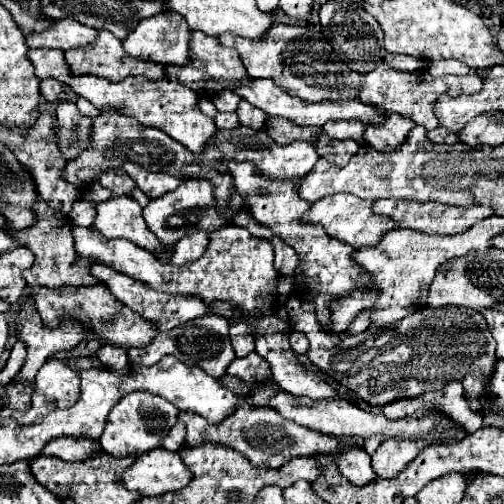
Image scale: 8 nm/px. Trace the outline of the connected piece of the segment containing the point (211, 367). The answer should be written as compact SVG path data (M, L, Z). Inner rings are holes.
M199 316L195 320L189 320L187 324L181 324L179 328L171 328L167 332L159 332L155 336L155 340L147 346L147 348L133 348L127 352L127 356L131 358L131 364L139 364L139 366L153 366L155 362L159 362L163 356L173 354L175 358L179 358L181 362L185 362L187 366L197 366L203 368L209 376L223 376L229 362L235 358L235 352L231 348L231 342L227 340L227 328L229 322L223 316Z

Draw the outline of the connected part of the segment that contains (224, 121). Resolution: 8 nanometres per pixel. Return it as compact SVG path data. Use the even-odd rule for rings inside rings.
M217 112L215 124L217 124L217 128L235 128L235 126L239 126L239 120L237 120L235 112Z

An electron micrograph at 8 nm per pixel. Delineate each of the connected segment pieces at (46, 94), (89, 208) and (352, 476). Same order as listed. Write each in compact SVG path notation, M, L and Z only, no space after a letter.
M43 80L41 82L41 96L47 102L61 102L63 100L63 84L57 80Z
M79 200L79 202L75 202L75 208L73 208L69 220L75 226L93 226L95 216L97 216L97 202Z
M359 446L343 448L337 462L339 462L337 464L339 472L355 486L365 486L377 480L377 474L371 468L371 458Z

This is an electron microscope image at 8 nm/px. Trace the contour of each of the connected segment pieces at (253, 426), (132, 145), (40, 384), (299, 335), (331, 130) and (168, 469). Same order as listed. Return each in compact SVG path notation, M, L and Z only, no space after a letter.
M239 408L235 412L235 416L231 416L231 420L225 420L223 424L219 424L219 428L211 428L211 424L207 424L207 420L203 420L199 414L193 414L193 412L179 412L179 420L183 420L189 430L189 438L185 438L185 446L197 448L203 442L223 444L223 446L235 448L237 452L247 456L247 460L253 466L281 468L283 464L287 464L289 460L293 460L297 456L313 456L313 454L335 456L341 452L341 442L337 438L303 428L303 426L283 418L277 410L269 410L269 408Z
M101 108L101 114L91 120L93 126L87 148L83 148L77 158L69 160L63 172L63 178L71 184L89 188L97 182L97 176L101 172L115 170L131 176L147 196L159 198L161 194L175 190L185 180L183 168L195 162L195 154L183 144L157 128L147 128L139 124L133 116L125 116L121 112L115 112L113 108Z
M47 362L37 372L31 406L27 410L15 410L13 420L22 425L32 425L40 416L51 410L65 410L79 400L79 374L63 362Z
M293 330L289 335L289 341L295 354L301 354L301 356L307 354L307 350L309 350L309 340L307 340L307 336L305 336L303 332L295 332L295 330Z
M331 122L331 124L325 124L323 130L325 130L331 138L339 138L339 140L351 138L351 140L355 140L357 144L367 146L367 142L365 142L365 126L359 124L359 122Z
M155 448L147 456L139 456L121 480L129 490L143 492L143 496L163 496L167 492L177 492L191 482L193 474L183 464L179 452L165 448Z

